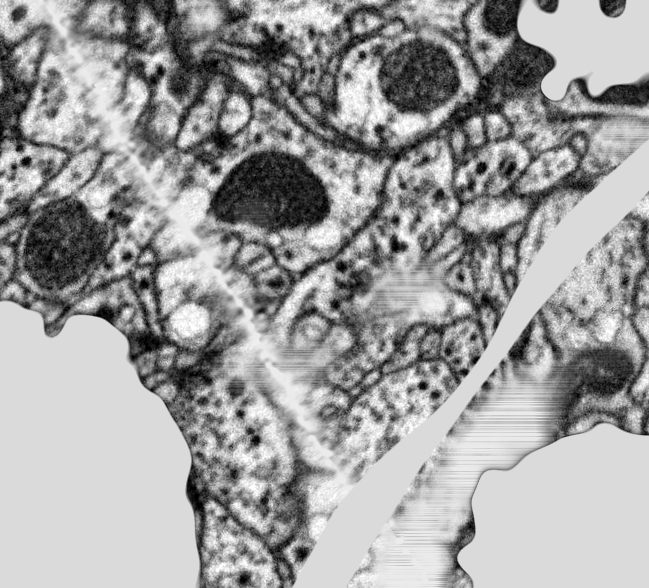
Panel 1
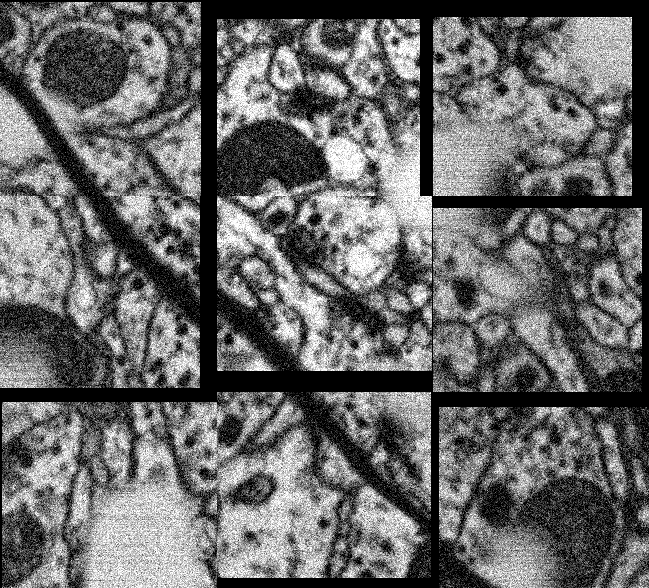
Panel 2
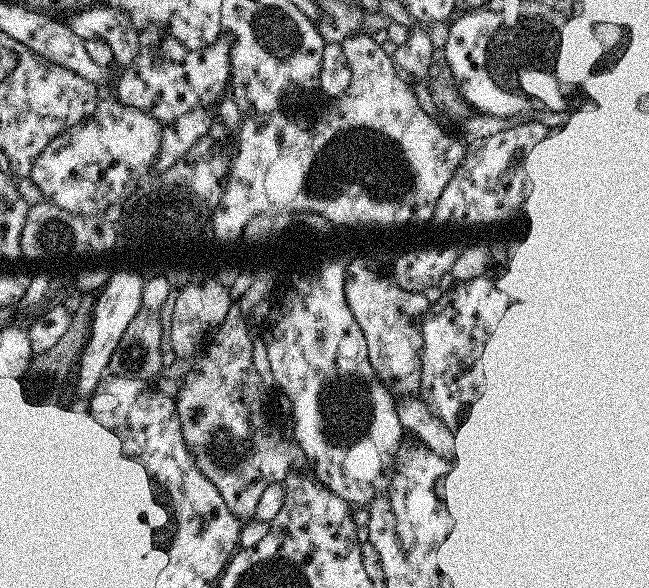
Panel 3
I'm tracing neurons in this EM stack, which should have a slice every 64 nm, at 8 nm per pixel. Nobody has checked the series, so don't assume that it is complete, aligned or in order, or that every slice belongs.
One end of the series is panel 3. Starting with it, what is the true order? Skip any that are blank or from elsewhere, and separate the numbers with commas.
3, 2, 1

